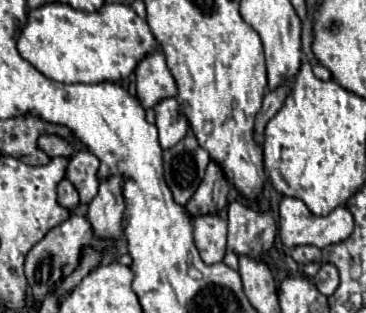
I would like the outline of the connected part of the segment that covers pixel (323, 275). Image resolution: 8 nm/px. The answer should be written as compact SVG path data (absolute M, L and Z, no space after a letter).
M324 263L320 267L320 271L314 277L314 285L320 289L320 293L324 293L326 297L332 295L338 285L340 285L340 277L338 277L338 269L332 263Z

